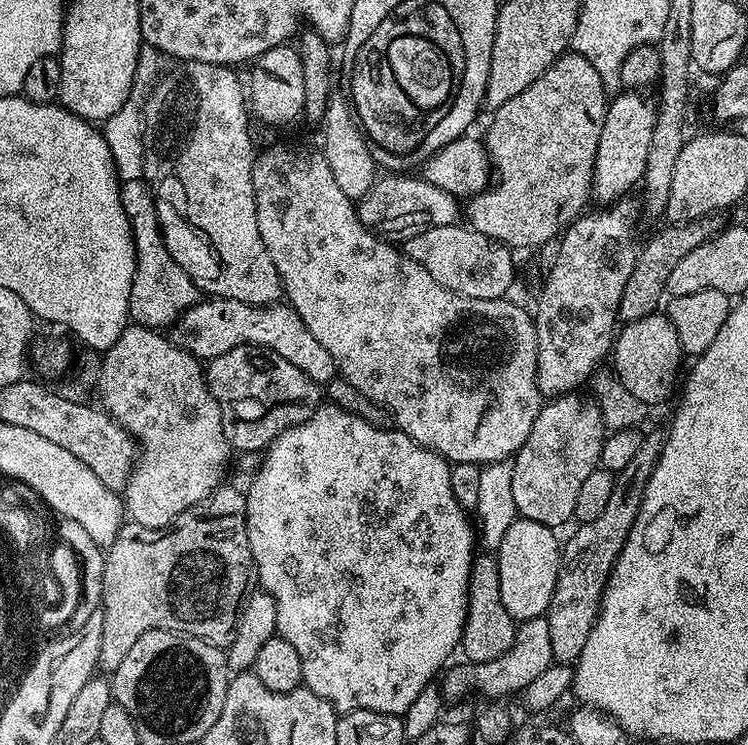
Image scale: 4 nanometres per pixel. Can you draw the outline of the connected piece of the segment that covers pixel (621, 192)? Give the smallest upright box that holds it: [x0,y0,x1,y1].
[592,90,656,206]

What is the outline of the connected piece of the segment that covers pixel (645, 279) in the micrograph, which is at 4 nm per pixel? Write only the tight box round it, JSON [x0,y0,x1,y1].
[620,214,721,322]

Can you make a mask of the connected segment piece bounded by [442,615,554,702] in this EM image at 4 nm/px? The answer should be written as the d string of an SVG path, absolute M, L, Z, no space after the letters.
M547 615L530 618L517 627L514 646L506 650L502 658L494 658L481 664L453 663L443 673L443 676L445 675L444 684L442 683L443 699L448 702L464 700L471 692L480 692L476 694L484 698L505 698L504 696L510 695L511 692L519 693L526 686L530 686L530 682L534 682L534 678L538 678L538 674L542 674L542 670L549 668L553 662Z

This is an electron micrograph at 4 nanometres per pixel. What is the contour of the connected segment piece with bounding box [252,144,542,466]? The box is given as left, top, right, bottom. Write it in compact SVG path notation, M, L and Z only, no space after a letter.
M280 144L277 148L268 148L257 155L252 167L254 178L254 194L256 195L256 213L258 214L258 230L262 234L262 242L266 242L266 250L270 250L270 258L274 258L274 266L278 266L280 281L284 284L284 296L287 303L306 322L306 330L322 342L322 347L330 350L330 358L336 363L336 371L354 390L362 390L366 398L374 398L386 410L390 410L395 427L405 432L414 442L437 452L453 465L458 463L476 463L481 466L493 464L499 460L515 457L519 448L530 438L530 426L534 426L534 418L538 418L542 407L542 397L536 381L536 363L538 362L538 338L536 322L531 311L511 304L511 299L487 300L486 298L466 298L454 290L446 290L414 258L410 258L395 243L383 236L371 232L362 221L357 205L346 194L342 194L338 181L327 164L323 151L311 152L308 148L287 148Z

